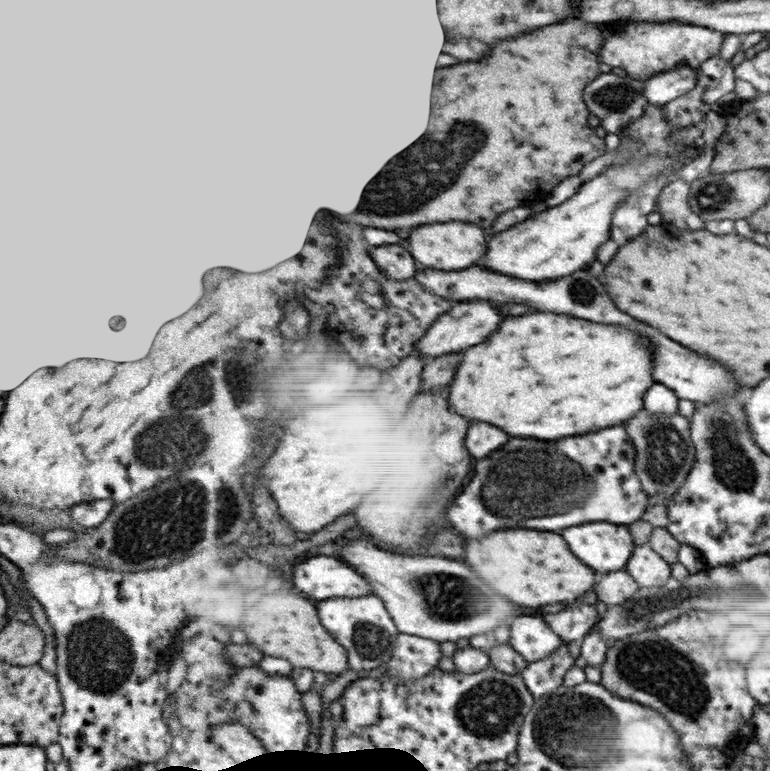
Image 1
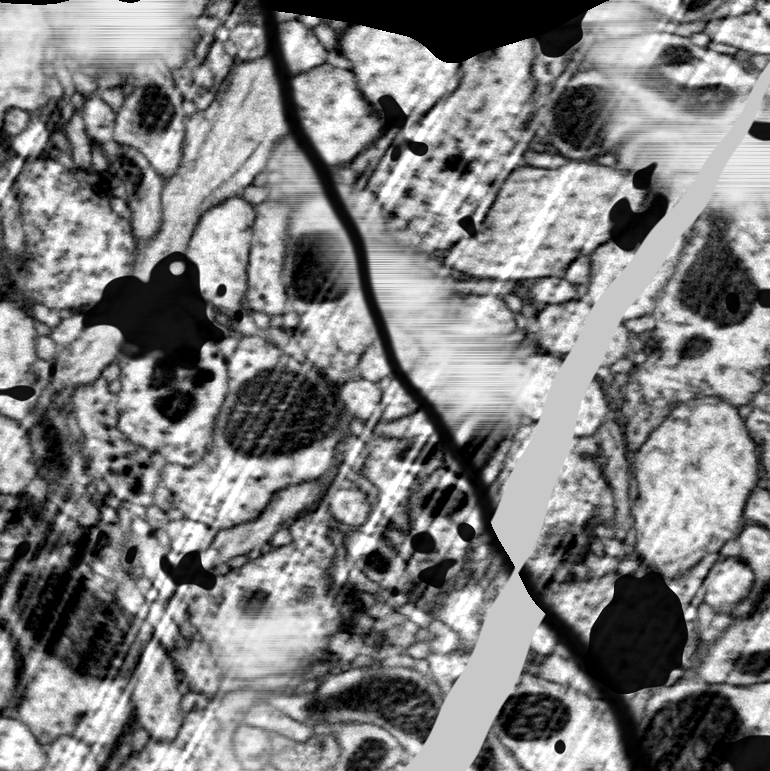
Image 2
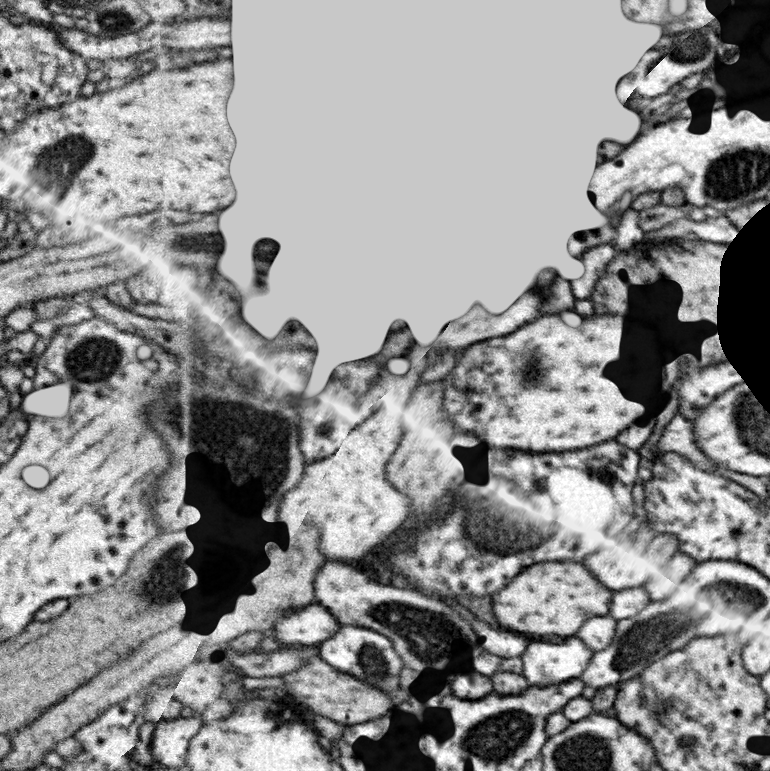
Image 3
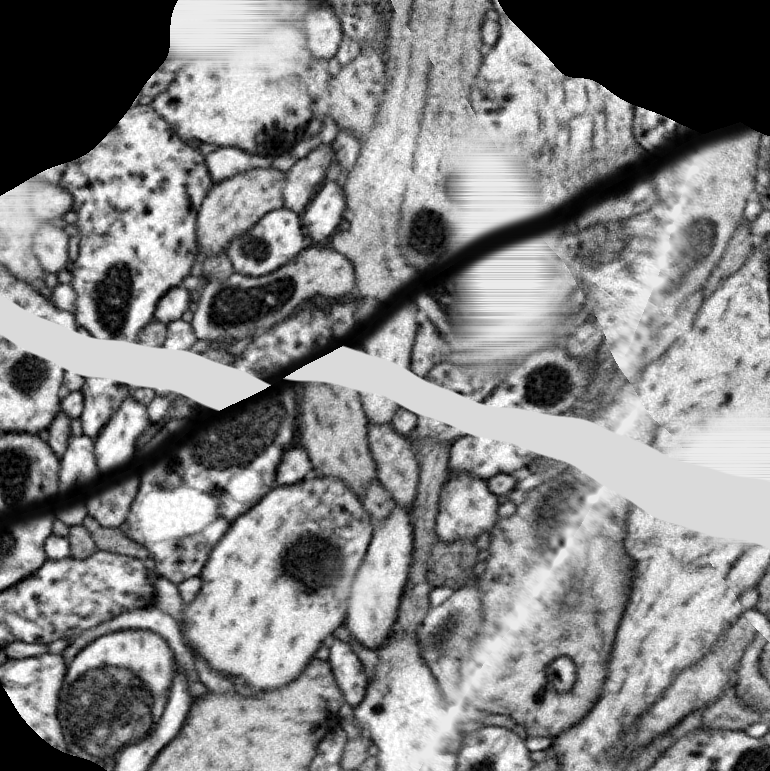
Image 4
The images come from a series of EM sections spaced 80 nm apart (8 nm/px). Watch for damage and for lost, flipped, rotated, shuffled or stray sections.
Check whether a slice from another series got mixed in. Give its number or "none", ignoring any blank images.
2

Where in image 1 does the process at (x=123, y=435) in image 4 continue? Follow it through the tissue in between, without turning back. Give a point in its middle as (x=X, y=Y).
(x=531, y=638)

